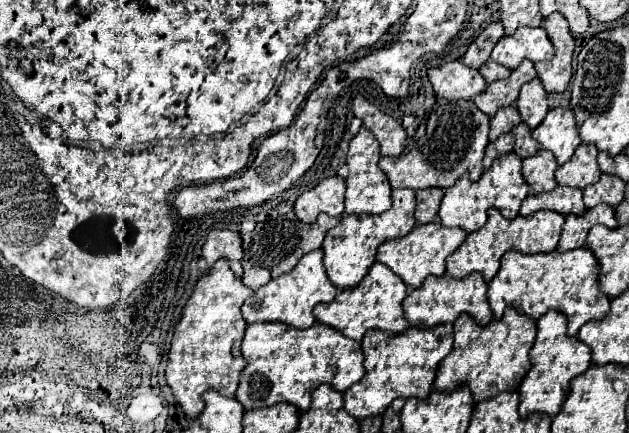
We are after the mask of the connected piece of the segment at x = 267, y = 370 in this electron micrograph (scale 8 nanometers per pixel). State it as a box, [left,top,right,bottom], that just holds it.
[236,322,364,412]

